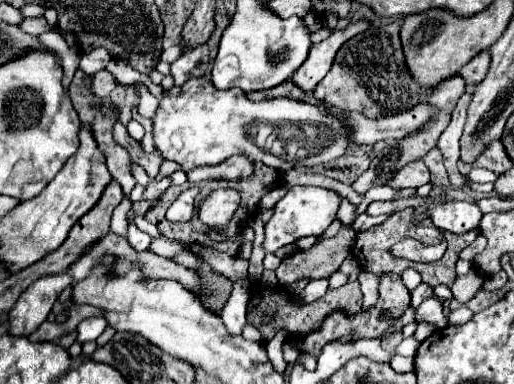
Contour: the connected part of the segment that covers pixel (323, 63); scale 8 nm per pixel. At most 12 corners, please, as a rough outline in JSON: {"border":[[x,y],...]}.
{"border":[[350,22],[314,44],[292,82],[310,94],[332,68],[338,48],[370,28]]}

